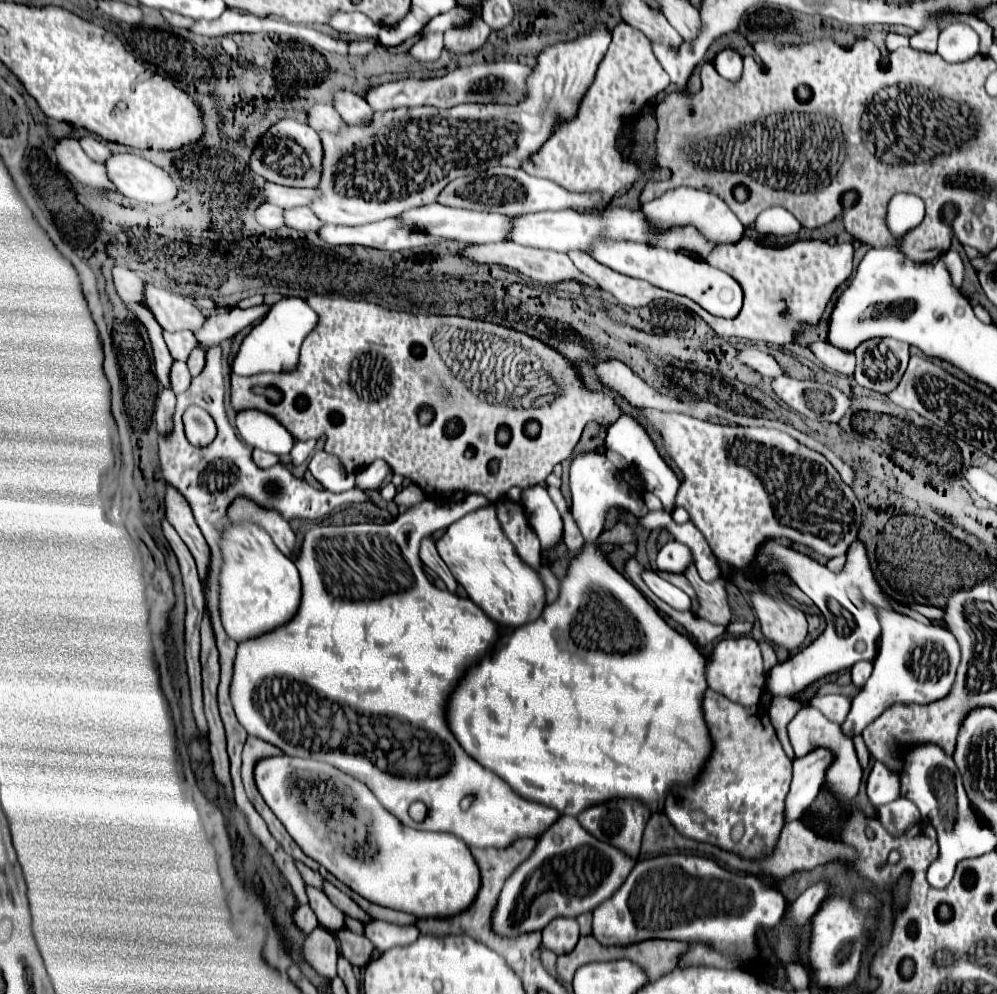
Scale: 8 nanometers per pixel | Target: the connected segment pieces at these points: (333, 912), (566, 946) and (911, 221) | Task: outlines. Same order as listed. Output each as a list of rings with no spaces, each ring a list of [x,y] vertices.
[[[306,885],[306,895],[312,911],[318,917],[318,923],[330,931],[338,931],[344,927],[344,913],[330,903],[330,899],[324,895],[322,889],[316,889],[312,885]]]
[[[552,919],[546,925],[546,931],[542,931],[544,945],[554,951],[556,955],[570,953],[580,939],[580,929],[576,919]]]
[[[898,193],[888,203],[888,229],[892,235],[900,237],[906,231],[914,229],[924,219],[924,203],[920,197],[910,193]]]

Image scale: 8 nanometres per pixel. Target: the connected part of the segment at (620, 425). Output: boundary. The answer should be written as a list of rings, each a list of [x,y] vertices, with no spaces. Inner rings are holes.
[[[622,415],[614,425],[610,425],[608,435],[606,435],[606,447],[612,449],[612,451],[616,451],[616,453],[620,453],[620,455],[628,461],[630,469],[636,471],[636,473],[644,479],[644,483],[648,483],[648,489],[650,489],[656,497],[660,497],[662,501],[666,499],[666,507],[672,507],[674,495],[676,495],[676,491],[678,491],[678,487],[680,487],[680,481],[676,479],[674,471],[666,465],[666,461],[658,455],[654,443],[652,443],[650,437],[646,435],[644,427],[642,427],[634,417]]]

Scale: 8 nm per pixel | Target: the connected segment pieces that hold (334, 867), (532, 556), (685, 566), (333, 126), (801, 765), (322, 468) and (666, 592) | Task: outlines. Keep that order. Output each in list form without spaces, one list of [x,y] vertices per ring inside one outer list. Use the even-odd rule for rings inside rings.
[[[288,755],[266,757],[254,765],[254,781],[266,805],[280,819],[300,849],[364,899],[416,917],[458,915],[476,899],[480,889],[478,865],[464,841],[448,833],[426,833],[402,825],[378,803],[364,783],[336,767]]]
[[[502,497],[500,501],[496,501],[496,511],[498,511],[498,519],[504,527],[504,533],[514,543],[518,555],[522,555],[522,559],[526,563],[540,569],[542,547],[540,547],[538,537],[534,535],[534,531],[526,523],[524,509],[520,507],[520,503],[514,503],[508,497]]]
[[[672,541],[672,543],[666,543],[660,549],[656,565],[658,565],[660,571],[670,571],[670,573],[684,575],[694,565],[694,555],[684,543]]]
[[[316,103],[308,109],[306,113],[306,121],[308,125],[314,129],[314,131],[320,131],[320,129],[328,129],[328,131],[338,131],[340,125],[342,125],[342,119],[340,115],[334,111],[332,105],[326,105],[326,103]]]
[[[814,749],[806,757],[794,759],[794,777],[790,785],[790,793],[786,797],[786,809],[784,809],[784,823],[798,821],[806,809],[814,803],[816,795],[820,793],[822,775],[828,767],[832,755],[828,749]]]
[[[326,451],[314,453],[308,467],[310,467],[310,473],[314,475],[314,479],[328,491],[340,493],[340,491],[348,491],[354,487],[354,475],[346,473],[342,463],[338,461],[338,457],[328,455]]]
[[[644,571],[642,573],[642,579],[648,585],[648,589],[656,597],[660,597],[664,603],[668,603],[670,607],[674,607],[674,609],[680,611],[690,611],[692,609],[690,597],[678,587],[674,587],[672,583],[660,579],[654,571]]]

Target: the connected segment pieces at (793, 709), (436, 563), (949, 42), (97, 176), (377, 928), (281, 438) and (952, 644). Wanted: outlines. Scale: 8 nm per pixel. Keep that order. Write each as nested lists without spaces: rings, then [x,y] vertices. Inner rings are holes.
[[[774,697],[770,702],[770,709],[768,709],[770,719],[772,719],[772,725],[774,725],[776,733],[778,733],[779,741],[791,760],[795,758],[795,755],[787,735],[786,723],[790,723],[790,719],[804,705],[806,705],[804,701],[798,701],[798,699],[792,699],[792,697]]]
[[[426,535],[426,537],[420,541],[420,559],[424,561],[424,565],[428,565],[432,571],[436,571],[436,573],[442,577],[442,581],[444,581],[446,587],[448,587],[448,591],[456,591],[458,583],[456,583],[456,579],[452,577],[452,573],[450,573],[450,569],[446,567],[446,563],[442,561],[442,557],[438,555],[436,541],[434,541],[432,535]]]
[[[948,25],[938,39],[938,55],[948,63],[960,63],[978,53],[978,35],[970,25]]]
[[[62,137],[54,145],[54,153],[58,159],[58,167],[70,175],[74,175],[80,183],[94,189],[116,191],[116,187],[106,179],[106,171],[102,163],[92,163],[92,159],[82,151],[80,143],[74,137]]]
[[[368,919],[364,925],[364,935],[372,941],[378,951],[386,951],[396,945],[410,945],[418,939],[420,929],[416,923],[396,925],[382,919]]]
[[[240,411],[236,415],[236,429],[250,447],[258,447],[274,455],[288,455],[294,445],[292,435],[262,411]]]
[[[878,609],[878,621],[882,627],[882,645],[874,661],[874,671],[866,687],[854,697],[850,715],[842,725],[844,733],[850,737],[864,731],[868,723],[874,721],[884,709],[894,703],[918,703],[928,705],[950,695],[956,669],[960,663],[958,641],[940,625],[924,625],[916,619],[910,619],[898,611]]]

